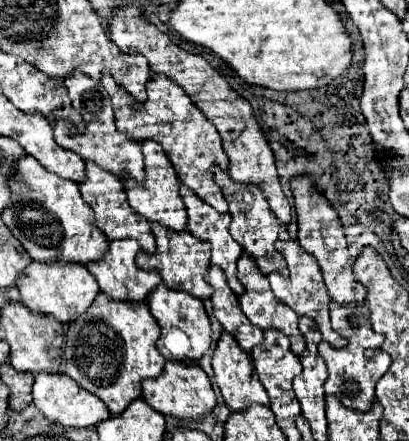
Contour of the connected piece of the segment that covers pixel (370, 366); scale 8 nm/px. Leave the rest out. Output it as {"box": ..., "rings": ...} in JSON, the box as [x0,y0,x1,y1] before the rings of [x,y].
{"box":[319,300,391,412],"rings":[[[331,300],[331,324],[333,330],[347,338],[345,348],[333,348],[325,340],[319,342],[319,352],[327,362],[327,380],[325,380],[325,392],[337,396],[347,408],[365,412],[371,406],[371,398],[375,396],[375,384],[379,378],[389,370],[391,356],[381,350],[383,334],[377,334],[371,328],[369,320],[369,308],[365,304],[335,304]]]}

